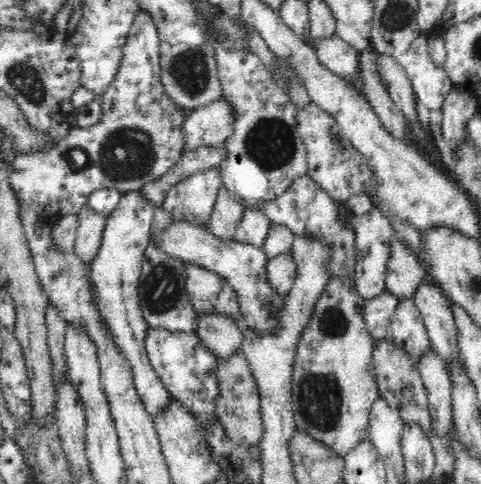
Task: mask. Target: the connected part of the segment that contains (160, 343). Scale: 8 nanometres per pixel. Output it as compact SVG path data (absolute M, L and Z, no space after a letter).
M150 327L145 336L145 349L150 358L150 365L173 399L180 401L190 413L202 415L206 419L218 419L215 405L219 395L218 359L200 340L196 332L186 334L167 331L162 327Z

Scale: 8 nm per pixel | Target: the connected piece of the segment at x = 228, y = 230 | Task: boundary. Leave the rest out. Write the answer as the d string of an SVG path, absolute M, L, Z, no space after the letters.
M223 186L218 192L208 230L221 240L235 240L235 232L245 210L246 206L234 200L232 193Z

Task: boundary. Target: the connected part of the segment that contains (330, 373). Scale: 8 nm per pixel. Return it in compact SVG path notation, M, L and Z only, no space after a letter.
M330 279L314 307L311 319L300 335L291 388L294 420L298 431L304 431L330 449L344 456L366 436L372 405L381 396L373 364L372 335L363 317L363 299L352 279Z

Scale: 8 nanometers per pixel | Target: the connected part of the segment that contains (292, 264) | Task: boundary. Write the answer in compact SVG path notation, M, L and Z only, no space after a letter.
M292 251L268 259L266 279L270 287L284 297L290 292L297 274L297 266Z

